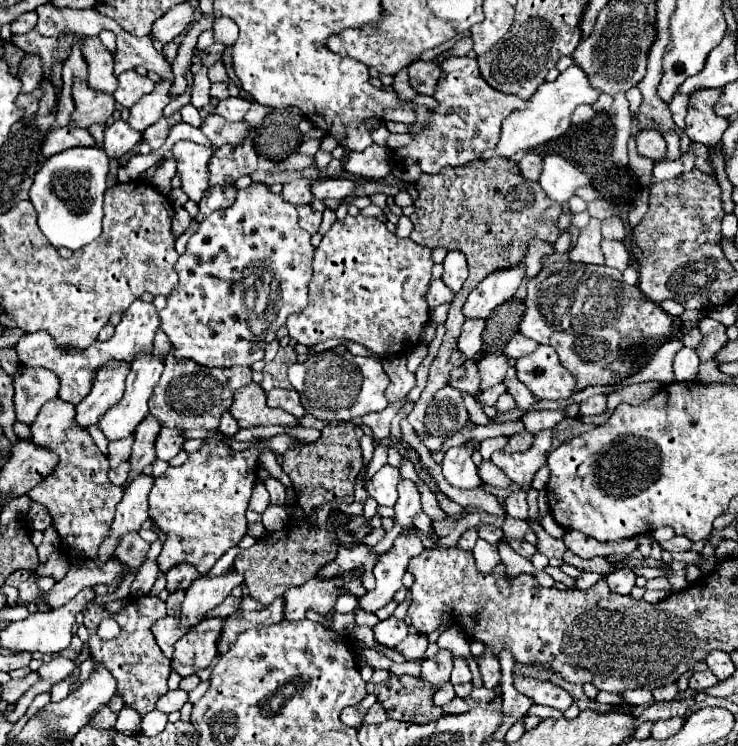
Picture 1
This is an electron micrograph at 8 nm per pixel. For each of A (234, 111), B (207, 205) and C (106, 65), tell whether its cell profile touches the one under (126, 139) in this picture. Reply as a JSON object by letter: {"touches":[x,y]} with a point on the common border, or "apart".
{"A":"apart","B":"apart","C":"apart"}

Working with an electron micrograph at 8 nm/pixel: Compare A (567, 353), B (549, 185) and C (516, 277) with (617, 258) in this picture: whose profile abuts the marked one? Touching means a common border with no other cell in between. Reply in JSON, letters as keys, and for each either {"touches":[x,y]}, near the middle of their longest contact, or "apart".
{"A":{"touches":[613,268]},"B":"apart","C":"apart"}

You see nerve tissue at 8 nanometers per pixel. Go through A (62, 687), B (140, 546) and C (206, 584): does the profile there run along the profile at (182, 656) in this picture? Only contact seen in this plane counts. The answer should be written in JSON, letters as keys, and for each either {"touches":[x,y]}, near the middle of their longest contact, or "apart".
{"A":"apart","B":"apart","C":{"touches":[199,623]}}

